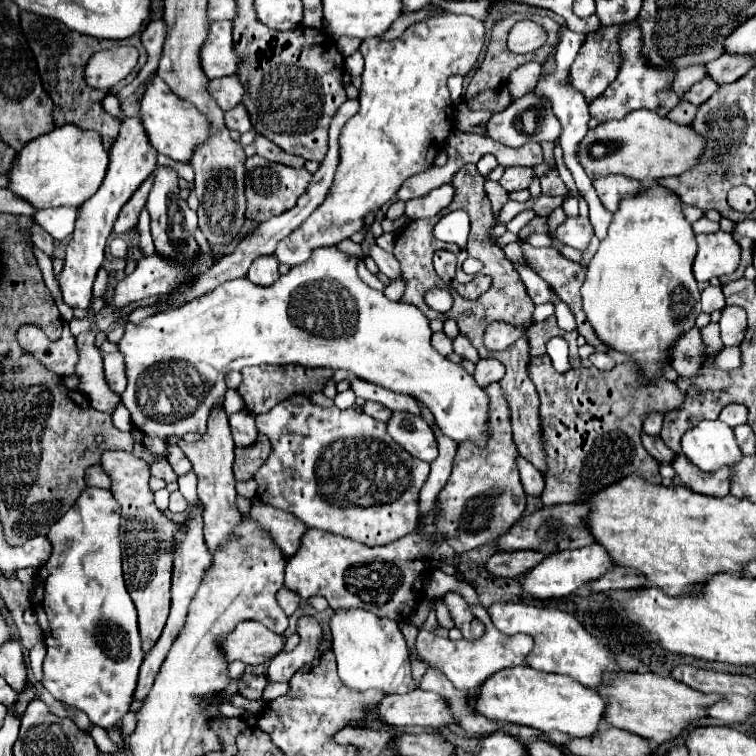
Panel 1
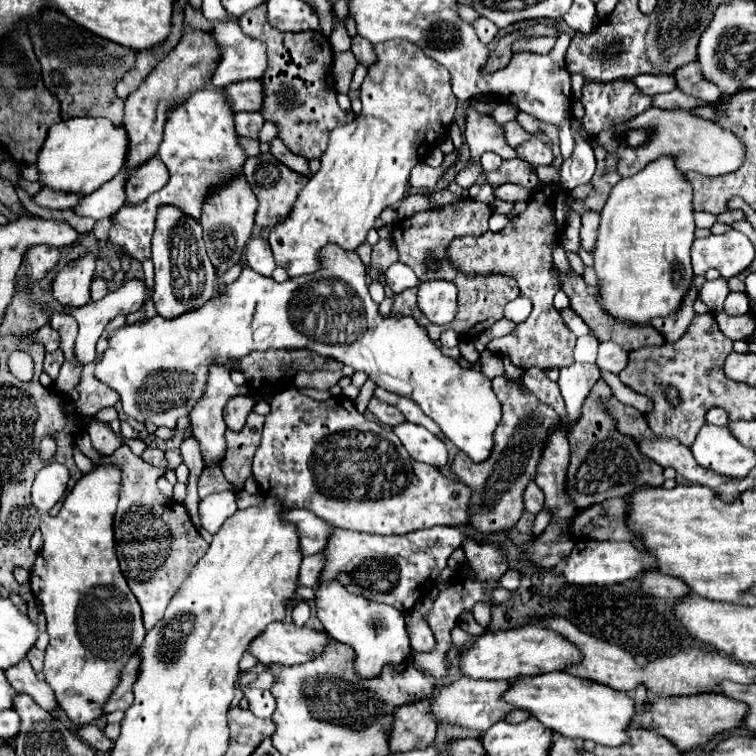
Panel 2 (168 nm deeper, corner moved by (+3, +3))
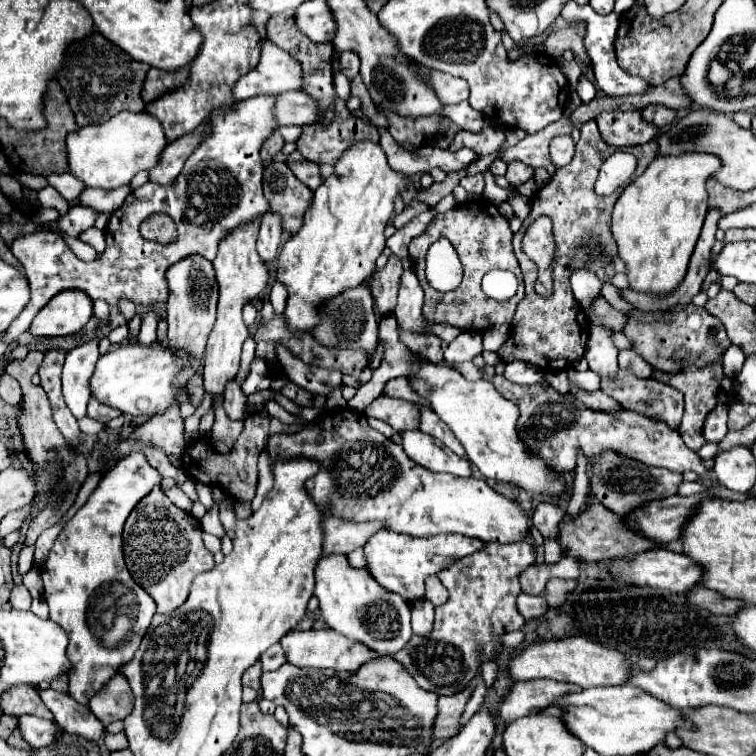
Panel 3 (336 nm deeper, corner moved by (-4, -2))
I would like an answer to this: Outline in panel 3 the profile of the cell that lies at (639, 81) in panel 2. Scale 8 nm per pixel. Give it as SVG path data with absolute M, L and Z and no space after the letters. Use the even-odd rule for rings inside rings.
M568 1L562 7L560 13L568 23L572 21L584 21L586 23L586 37L584 37L584 45L588 49L588 55L594 63L594 77L596 77L596 85L604 95L610 97L622 97L622 95L638 95L644 93L648 89L648 83L640 77L630 77L626 71L620 69L620 65L616 63L616 53L614 53L614 37L618 31L618 13L608 13L608 15L598 15L590 5L578 5L574 1Z

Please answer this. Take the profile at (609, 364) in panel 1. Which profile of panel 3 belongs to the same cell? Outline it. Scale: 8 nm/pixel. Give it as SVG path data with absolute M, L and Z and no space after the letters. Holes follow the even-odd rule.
M632 349L630 351L622 351L618 361L620 361L620 367L630 369L634 375L638 375L642 379L652 379L654 377L654 369L650 367L650 363L642 355L634 353Z

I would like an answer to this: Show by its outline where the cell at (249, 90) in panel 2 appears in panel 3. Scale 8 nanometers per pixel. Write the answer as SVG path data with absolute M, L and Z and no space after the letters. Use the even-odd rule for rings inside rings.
M288 91L276 97L278 103L274 107L276 119L280 125L312 125L320 117L318 103L304 91Z

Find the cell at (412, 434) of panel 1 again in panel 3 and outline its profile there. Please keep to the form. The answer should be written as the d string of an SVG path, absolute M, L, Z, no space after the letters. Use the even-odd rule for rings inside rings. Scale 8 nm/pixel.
M402 431L402 447L406 455L418 465L436 471L450 473L458 477L470 477L472 465L468 459L460 459L456 453L446 449L438 439L422 431Z

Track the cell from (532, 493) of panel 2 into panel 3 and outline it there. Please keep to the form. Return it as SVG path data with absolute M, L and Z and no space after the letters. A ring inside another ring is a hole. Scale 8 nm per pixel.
M540 503L532 513L534 527L542 533L542 537L548 539L558 539L558 529L562 519L564 519L564 511L554 503Z

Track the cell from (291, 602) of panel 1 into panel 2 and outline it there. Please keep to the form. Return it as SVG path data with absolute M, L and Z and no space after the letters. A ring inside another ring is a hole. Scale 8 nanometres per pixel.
M315 554L315 556L303 558L301 568L299 568L297 586L309 586L309 588L313 588L317 584L317 578L321 574L321 568L323 568L323 556Z

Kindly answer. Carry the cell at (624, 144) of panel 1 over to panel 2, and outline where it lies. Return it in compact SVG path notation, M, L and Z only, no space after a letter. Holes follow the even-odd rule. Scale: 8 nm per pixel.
M649 108L623 124L615 124L615 126L603 130L599 136L591 136L583 128L581 128L581 134L589 144L603 144L603 148L607 148L607 152L615 152L615 156L619 156L617 172L621 178L637 174L641 168L645 168L649 162L653 162L661 156L671 156L675 160L675 166L683 174L699 172L705 176L721 176L721 174L735 172L743 164L743 156L745 156L743 154L745 148L733 132L719 128L711 120L697 118L687 110ZM631 130L643 130L647 134L647 140L635 148L629 146L627 134Z

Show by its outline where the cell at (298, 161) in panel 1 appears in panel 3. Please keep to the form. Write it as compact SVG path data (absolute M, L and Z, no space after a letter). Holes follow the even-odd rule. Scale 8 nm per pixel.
M298 151L290 153L290 157L288 157L288 167L292 169L292 173L294 173L306 187L310 187L310 191L314 191L314 189L318 189L318 185L322 185L322 177L320 177L318 165L312 163L312 161L306 161L306 159L302 157L302 153L298 153Z

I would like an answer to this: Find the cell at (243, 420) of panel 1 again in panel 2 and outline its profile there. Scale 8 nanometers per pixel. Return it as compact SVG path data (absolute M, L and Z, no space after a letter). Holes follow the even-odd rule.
M238 395L231 398L225 406L225 422L227 428L233 432L239 432L239 428L245 426L245 420L253 408L253 404L262 400L260 397L251 397L247 395Z

